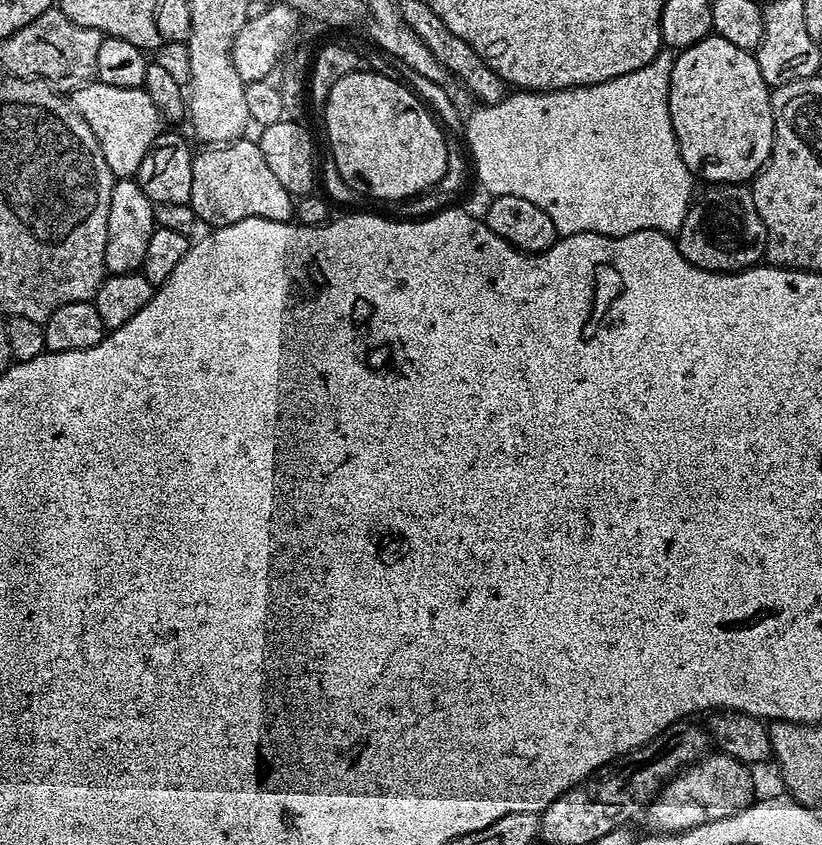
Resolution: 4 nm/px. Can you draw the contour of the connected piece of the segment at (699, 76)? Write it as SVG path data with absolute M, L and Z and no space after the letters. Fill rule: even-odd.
M715 34L683 49L672 64L668 109L682 162L686 162L693 177L700 179L701 176L712 186L742 184L764 169L772 153L776 123L772 113L772 93L749 49L734 46L734 42L726 42L726 38Z

